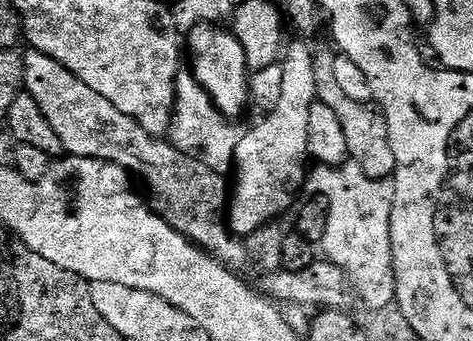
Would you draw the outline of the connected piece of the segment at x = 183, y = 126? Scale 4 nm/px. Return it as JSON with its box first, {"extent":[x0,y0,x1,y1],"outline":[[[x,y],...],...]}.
{"extent":[171,72,242,175],"outline":[[[181,72],[180,76],[176,78],[176,112],[171,128],[171,132],[176,133],[175,140],[178,142],[179,148],[203,165],[214,159],[212,169],[218,175],[223,174],[225,170],[222,167],[215,167],[216,157],[222,157],[222,153],[224,153],[226,161],[235,162],[236,148],[242,136],[241,130],[236,130],[232,125],[235,124],[230,123],[229,118],[221,115],[208,92],[197,83],[191,72]]]}

